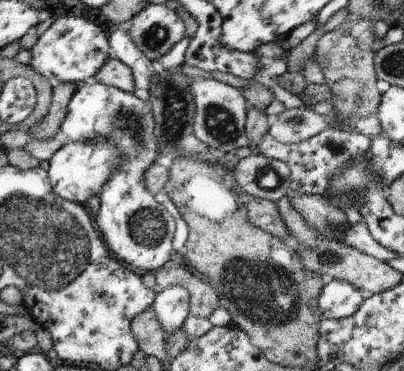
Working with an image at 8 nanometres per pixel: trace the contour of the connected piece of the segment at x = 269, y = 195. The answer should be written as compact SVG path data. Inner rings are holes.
M251 154L238 160L232 171L236 185L252 198L277 203L290 193L290 169L282 161L269 159L263 154Z

